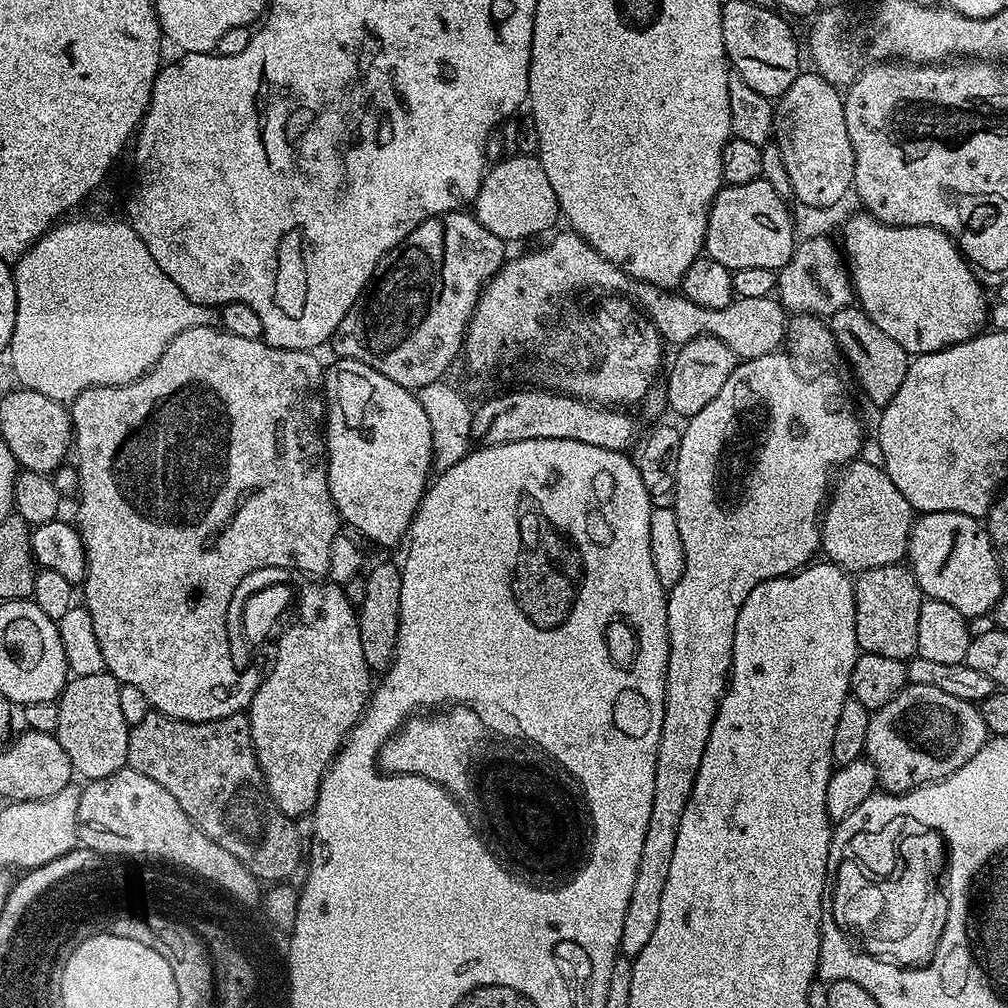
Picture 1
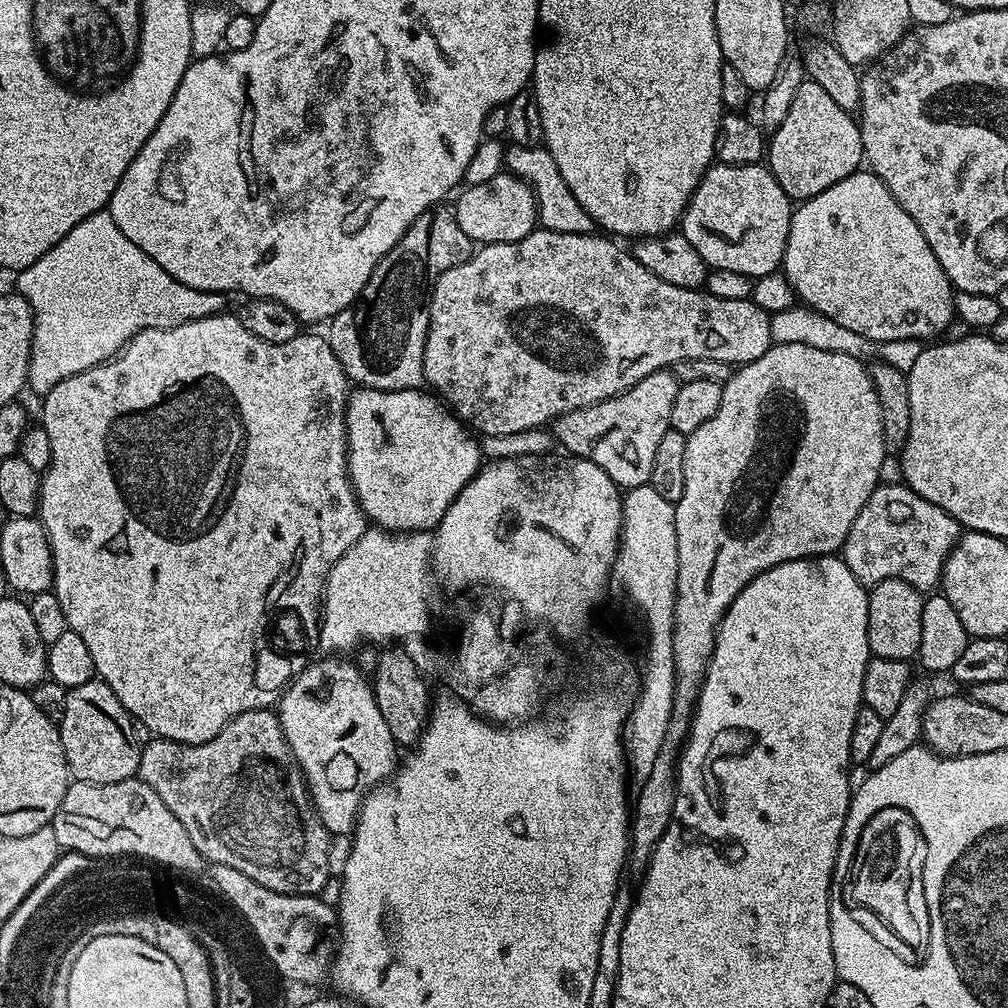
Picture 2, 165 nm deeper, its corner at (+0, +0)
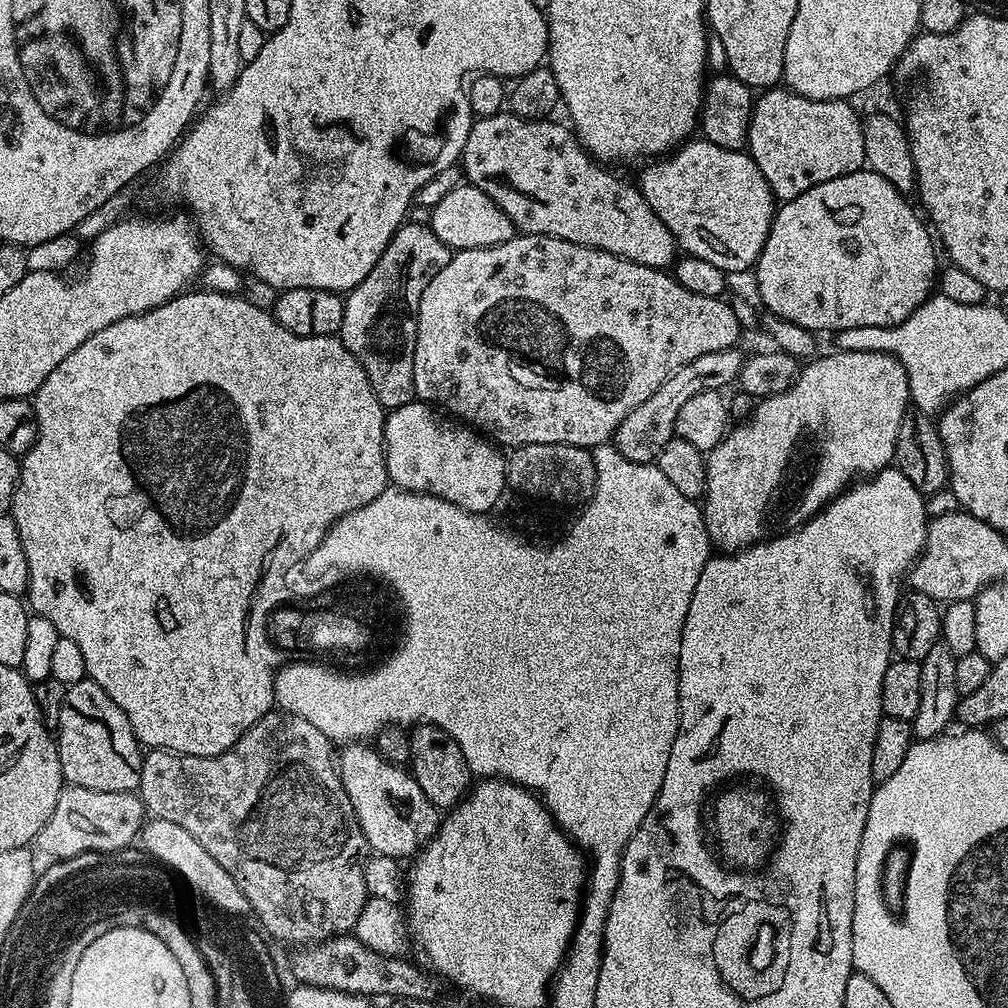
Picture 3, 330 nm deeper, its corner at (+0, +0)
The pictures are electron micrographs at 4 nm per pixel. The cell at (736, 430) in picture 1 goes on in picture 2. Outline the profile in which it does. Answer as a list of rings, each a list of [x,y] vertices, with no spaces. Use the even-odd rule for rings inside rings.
[[[773,344],[772,347],[766,350],[766,354],[762,354],[762,358],[758,358],[754,362],[749,364],[739,365],[733,371],[733,374],[729,380],[723,381],[722,387],[724,393],[722,394],[722,402],[718,406],[717,413],[714,414],[714,418],[710,418],[710,422],[702,422],[702,426],[698,426],[698,430],[687,433],[688,441],[684,447],[684,457],[682,458],[682,470],[686,474],[686,486],[682,486],[682,498],[678,498],[676,503],[676,513],[674,514],[674,534],[678,534],[678,578],[676,579],[676,621],[674,622],[674,630],[672,631],[672,645],[674,646],[674,666],[676,667],[676,689],[672,695],[672,721],[670,726],[666,730],[666,738],[664,739],[664,745],[662,750],[658,754],[658,758],[654,762],[654,770],[643,781],[644,789],[640,792],[640,797],[635,797],[634,800],[634,815],[630,820],[630,868],[636,871],[636,874],[643,873],[644,869],[648,867],[648,860],[652,856],[652,850],[655,848],[657,842],[662,838],[662,834],[666,830],[666,826],[670,822],[672,817],[672,811],[674,810],[674,798],[676,797],[676,774],[678,771],[678,752],[677,749],[683,745],[684,741],[688,739],[688,729],[690,727],[690,721],[692,713],[696,706],[696,699],[700,696],[700,683],[704,681],[704,671],[708,669],[708,663],[712,657],[712,651],[716,645],[716,631],[720,628],[722,618],[726,614],[726,610],[734,602],[734,598],[738,598],[740,591],[751,582],[754,578],[758,578],[758,574],[762,574],[766,570],[770,570],[774,566],[778,566],[782,562],[794,562],[795,560],[804,560],[808,556],[830,556],[839,553],[844,547],[846,542],[846,534],[850,534],[850,526],[854,526],[854,520],[858,518],[858,514],[862,510],[862,506],[866,506],[866,502],[870,498],[870,494],[874,494],[876,485],[881,483],[879,478],[879,471],[882,467],[882,460],[886,455],[886,449],[884,447],[884,419],[882,418],[882,406],[878,402],[878,394],[874,390],[874,382],[872,381],[872,373],[866,367],[864,368],[865,361],[858,356],[851,356],[850,354],[834,354],[830,350],[817,350],[815,346],[802,346],[801,344]]]

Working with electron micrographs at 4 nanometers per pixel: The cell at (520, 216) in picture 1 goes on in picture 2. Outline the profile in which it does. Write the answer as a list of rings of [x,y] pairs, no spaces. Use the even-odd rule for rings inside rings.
[[[501,170],[490,181],[464,190],[454,203],[456,221],[477,245],[518,242],[537,227],[536,196],[527,180]]]

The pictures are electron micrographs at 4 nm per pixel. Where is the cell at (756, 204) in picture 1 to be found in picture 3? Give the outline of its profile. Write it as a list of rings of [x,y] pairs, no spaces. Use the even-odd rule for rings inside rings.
[[[692,138],[667,158],[645,163],[644,166],[644,173],[638,179],[640,193],[646,202],[650,202],[650,210],[662,218],[677,245],[687,255],[706,258],[706,262],[714,262],[714,266],[718,266],[725,274],[746,272],[755,265],[770,234],[774,197],[762,170],[758,170],[747,151],[726,150],[722,146],[714,146],[714,142],[709,140]]]

